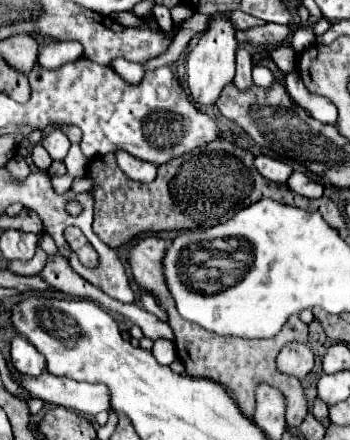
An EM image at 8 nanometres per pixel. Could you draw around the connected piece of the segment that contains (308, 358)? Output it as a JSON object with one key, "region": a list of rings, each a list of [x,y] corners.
{"region":[[[291,342],[287,344],[279,356],[277,356],[277,366],[283,374],[291,374],[295,378],[305,378],[311,368],[313,368],[313,362],[315,362],[315,356],[313,352],[309,350],[309,346],[305,344],[299,344],[299,342]]]}

